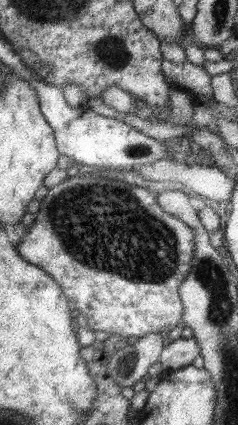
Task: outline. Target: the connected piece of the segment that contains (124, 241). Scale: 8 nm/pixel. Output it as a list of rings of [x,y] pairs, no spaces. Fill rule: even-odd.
[[[71,177],[61,181],[47,191],[47,195],[40,201],[39,211],[35,214],[35,222],[28,226],[29,230],[19,240],[19,253],[27,262],[39,266],[61,287],[63,295],[75,303],[76,312],[87,320],[87,327],[93,331],[105,331],[109,335],[128,337],[143,337],[147,334],[161,334],[163,328],[169,328],[170,335],[174,335],[182,327],[183,307],[181,295],[178,293],[179,284],[187,277],[191,267],[191,256],[194,255],[195,239],[189,225],[185,225],[179,218],[164,211],[155,197],[141,187],[131,187],[121,181],[109,181],[99,177]]]

